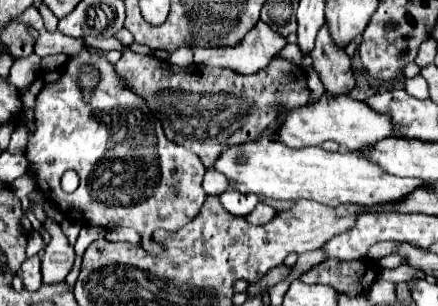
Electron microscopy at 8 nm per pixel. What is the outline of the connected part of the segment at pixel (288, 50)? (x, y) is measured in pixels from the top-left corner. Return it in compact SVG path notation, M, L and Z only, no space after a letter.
M292 43L292 45L286 45L282 51L280 51L280 57L284 57L284 59L288 59L288 61L292 61L292 63L296 63L296 65L300 65L300 61L302 61L302 53L300 53L300 49L298 49L298 45L296 43Z

